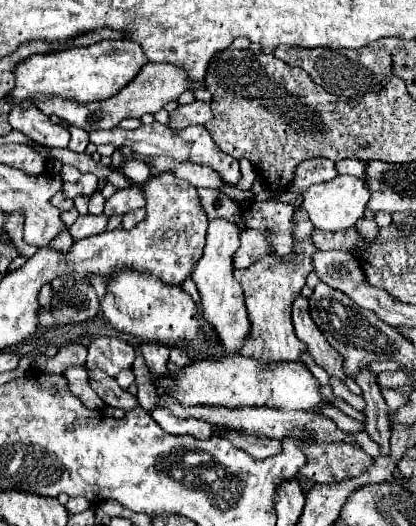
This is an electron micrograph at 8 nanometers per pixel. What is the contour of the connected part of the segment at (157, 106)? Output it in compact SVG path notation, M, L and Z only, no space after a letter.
M150 61L140 69L140 73L126 87L122 87L122 91L118 91L110 99L102 99L102 101L94 101L94 103L44 99L42 103L38 103L38 107L46 115L58 115L60 119L66 119L70 125L92 133L98 129L114 129L126 117L142 117L144 113L158 113L166 107L166 103L176 101L184 91L198 91L198 89L206 89L204 81L192 83L182 65L174 67L172 63L152 63Z

